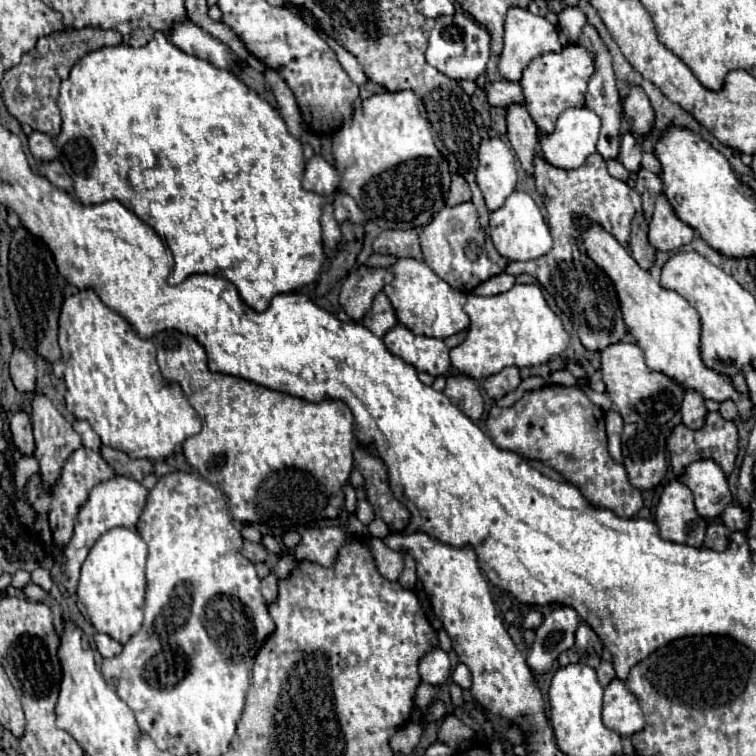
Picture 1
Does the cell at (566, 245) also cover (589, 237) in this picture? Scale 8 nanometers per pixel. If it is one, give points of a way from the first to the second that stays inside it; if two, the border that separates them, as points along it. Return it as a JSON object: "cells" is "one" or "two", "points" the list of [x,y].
{"cells":"two","points":[[574,222],[574,226],[576,226],[579,232],[577,241],[580,247],[580,252],[583,252],[585,255],[588,255],[591,258]]}

